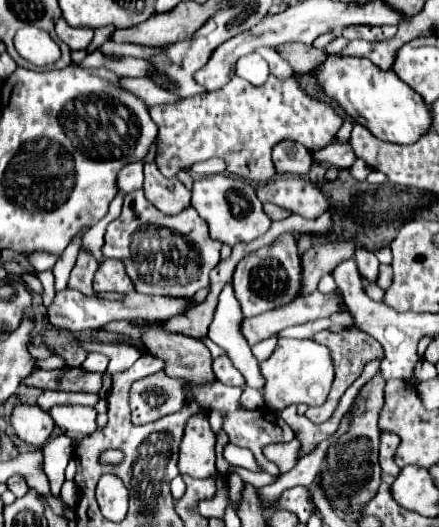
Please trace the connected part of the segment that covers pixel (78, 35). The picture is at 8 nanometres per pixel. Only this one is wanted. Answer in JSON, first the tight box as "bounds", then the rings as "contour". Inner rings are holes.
{"bounds":[56,18,94,50],"contour":[[[60,18],[56,22],[56,34],[58,38],[70,46],[70,50],[82,50],[82,48],[88,48],[88,44],[92,42],[94,38],[94,30],[92,28],[74,28],[74,26],[68,26],[64,22],[64,18]]]}

